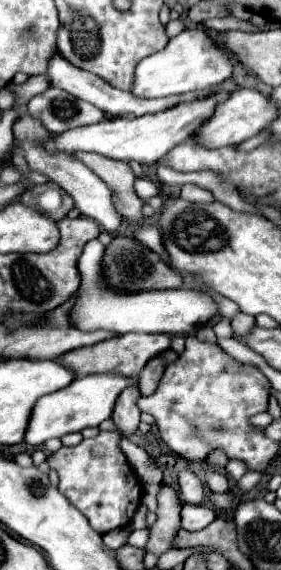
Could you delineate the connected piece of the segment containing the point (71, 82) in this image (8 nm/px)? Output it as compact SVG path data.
M56 50L52 56L50 56L50 62L48 62L48 70L46 70L46 78L50 80L50 86L54 88L60 88L60 90L66 90L70 92L72 96L80 98L80 100L86 100L98 108L102 108L106 114L110 116L122 116L122 114L134 114L134 116L142 116L142 114L154 114L154 112L162 112L166 108L172 108L174 104L180 104L180 102L190 102L190 100L198 100L198 98L204 98L216 90L236 90L238 84L232 82L232 80L226 80L214 88L208 88L206 92L188 92L186 96L170 96L170 98L156 98L156 100L148 100L148 98L138 98L130 92L124 92L124 90L118 90L114 86L110 86L106 80L102 80L100 76L92 74L92 72L86 72L82 68L76 68L74 64L70 64L66 58L62 58L62 54Z

